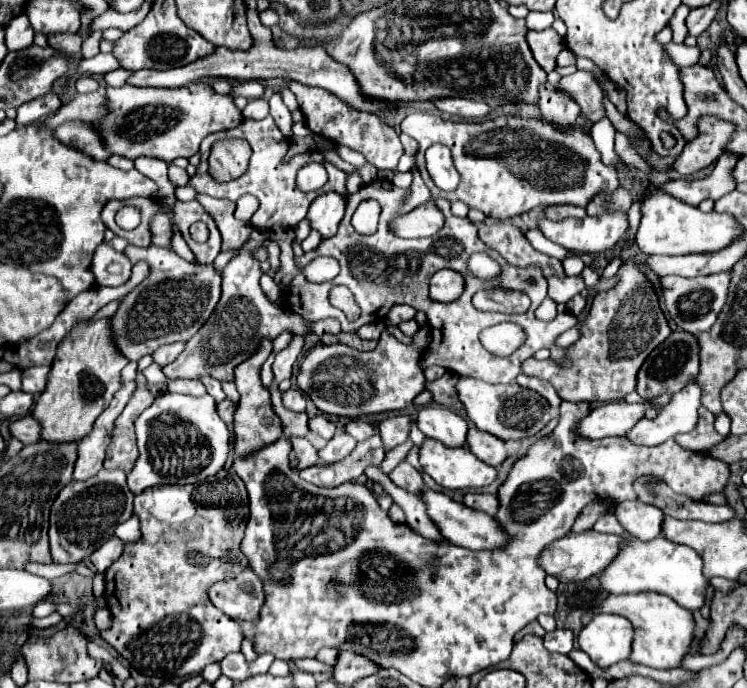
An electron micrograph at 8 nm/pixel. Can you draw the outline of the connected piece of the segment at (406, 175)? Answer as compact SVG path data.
M408 171L408 172L395 172L394 177L391 182L394 186L402 188L407 193L409 193L412 180L413 180L413 176L410 171Z

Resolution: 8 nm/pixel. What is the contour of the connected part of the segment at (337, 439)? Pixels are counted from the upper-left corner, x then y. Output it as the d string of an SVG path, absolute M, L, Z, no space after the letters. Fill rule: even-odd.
M339 430L323 450L319 450L319 460L325 462L325 464L333 464L333 462L339 462L343 460L345 456L349 456L353 450L355 450L357 442L355 438L351 438L347 432Z

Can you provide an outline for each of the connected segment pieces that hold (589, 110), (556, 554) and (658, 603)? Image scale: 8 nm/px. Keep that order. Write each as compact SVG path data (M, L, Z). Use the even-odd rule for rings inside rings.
M577 71L573 75L561 78L563 90L567 90L577 104L581 106L581 116L589 122L595 122L605 116L601 106L601 88L590 72Z
M587 530L587 532L579 532L579 534L569 532L563 538L545 546L541 556L537 558L537 564L547 574L557 576L559 582L577 582L577 580L585 580L589 576L597 576L599 570L603 570L603 566L607 566L607 562L611 562L611 558L615 558L617 552L619 552L619 536L599 534L595 530Z
M637 592L637 594L609 594L603 604L581 618L587 624L595 614L619 614L633 624L633 650L631 660L653 666L653 668L677 668L681 658L689 650L693 638L693 616L689 610L675 604L673 598L659 592Z

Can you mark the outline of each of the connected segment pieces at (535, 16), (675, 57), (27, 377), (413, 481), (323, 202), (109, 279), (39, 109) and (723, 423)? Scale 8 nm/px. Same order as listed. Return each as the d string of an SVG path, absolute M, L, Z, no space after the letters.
M529 12L525 18L527 30L545 30L553 24L553 12Z
M669 42L669 44L665 44L663 46L665 48L665 52L669 54L669 58L677 64L677 66L693 66L697 60L699 60L699 56L701 56L701 50L695 46L695 48L689 48L689 46L685 46L685 44L675 44L675 42Z
M31 366L23 372L23 392L39 396L49 380L51 366Z
M401 460L401 466L397 466L397 468L389 474L389 478L391 478L397 486L405 488L405 490L411 492L411 494L419 494L419 490L423 490L421 474L419 474L407 460Z
M329 190L315 198L315 202L307 212L307 218L311 220L313 230L319 230L323 238L329 238L335 234L339 222L343 220L343 214L345 214L345 196L335 190Z
M103 242L95 250L91 270L99 286L119 286L131 276L131 262L125 254L115 252L111 246L107 246L107 242Z
M43 94L23 106L17 108L17 124L31 124L31 122L41 122L47 116L55 114L61 106L61 100L55 94Z
M725 413L716 415L714 427L718 433L727 436L730 433L731 420Z

